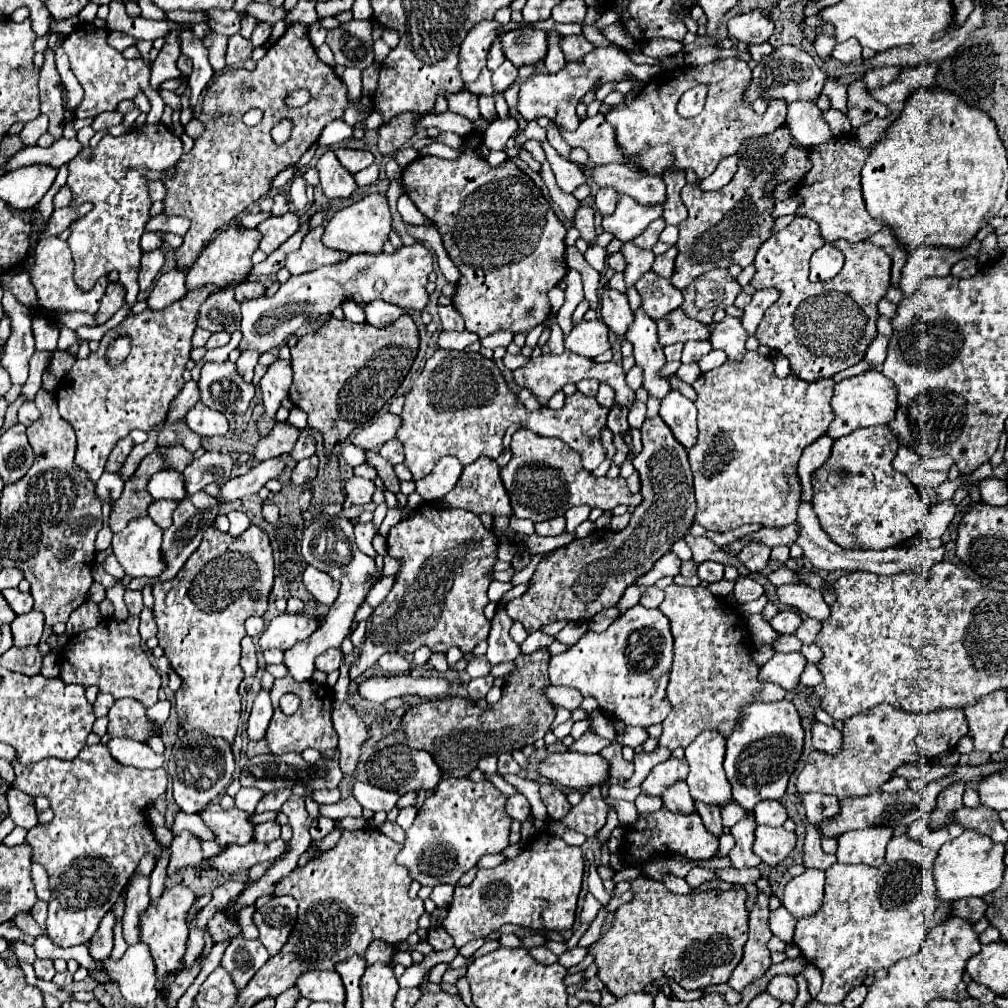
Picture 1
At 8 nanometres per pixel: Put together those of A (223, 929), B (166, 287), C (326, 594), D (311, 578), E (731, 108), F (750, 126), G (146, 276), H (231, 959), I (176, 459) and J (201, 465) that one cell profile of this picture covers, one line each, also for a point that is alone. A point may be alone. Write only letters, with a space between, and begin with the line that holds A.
A
B
C D
E F
G
H
I
J

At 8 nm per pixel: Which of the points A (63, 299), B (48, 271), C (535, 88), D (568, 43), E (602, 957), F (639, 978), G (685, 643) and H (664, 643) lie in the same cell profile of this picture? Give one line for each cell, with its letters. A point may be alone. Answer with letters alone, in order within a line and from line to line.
A B
C
D
E F
G
H

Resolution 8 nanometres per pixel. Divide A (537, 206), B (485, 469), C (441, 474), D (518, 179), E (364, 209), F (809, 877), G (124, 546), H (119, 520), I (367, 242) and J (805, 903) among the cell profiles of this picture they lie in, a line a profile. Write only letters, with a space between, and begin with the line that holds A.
A D
B
C
E I
F J
G
H

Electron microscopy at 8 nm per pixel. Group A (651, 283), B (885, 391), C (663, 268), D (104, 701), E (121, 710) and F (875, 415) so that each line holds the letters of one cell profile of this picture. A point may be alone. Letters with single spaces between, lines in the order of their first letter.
A
B F
C
D
E

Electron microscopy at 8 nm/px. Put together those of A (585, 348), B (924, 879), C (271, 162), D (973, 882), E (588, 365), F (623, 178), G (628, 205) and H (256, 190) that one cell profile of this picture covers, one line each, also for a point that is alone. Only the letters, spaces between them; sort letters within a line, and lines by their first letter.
A
B
C H
D
E
F
G

